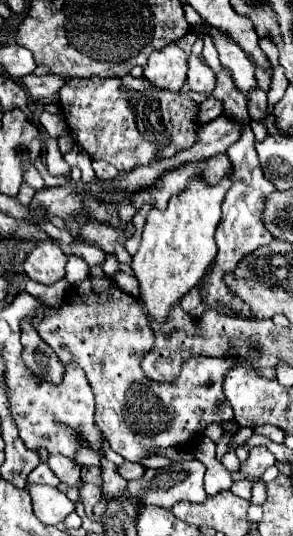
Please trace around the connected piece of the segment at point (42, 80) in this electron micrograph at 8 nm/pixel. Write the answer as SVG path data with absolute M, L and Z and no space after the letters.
M28 74L22 78L22 86L26 88L26 92L32 98L48 98L52 94L58 92L58 88L62 88L68 82L68 78L62 78L58 74L48 74L48 76L36 76L36 74Z

